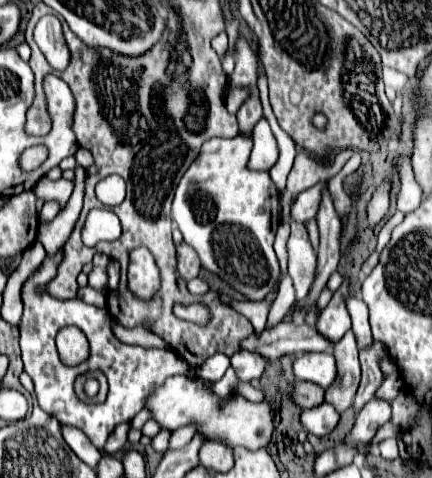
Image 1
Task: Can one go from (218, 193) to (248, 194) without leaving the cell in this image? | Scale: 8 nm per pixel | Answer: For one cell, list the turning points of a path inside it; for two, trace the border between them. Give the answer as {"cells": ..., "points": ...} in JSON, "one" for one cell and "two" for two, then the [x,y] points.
{"cells":"one","points":[[233,195]]}

